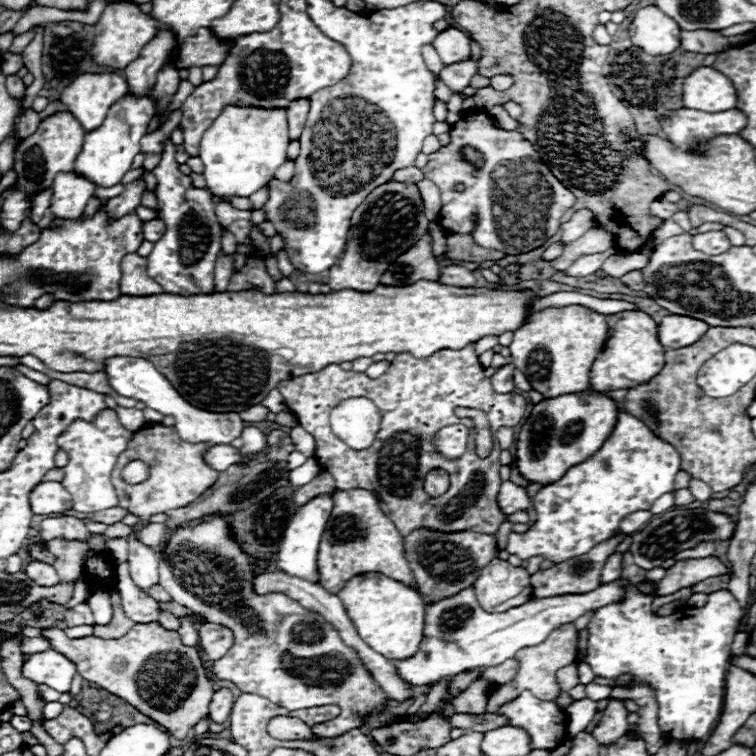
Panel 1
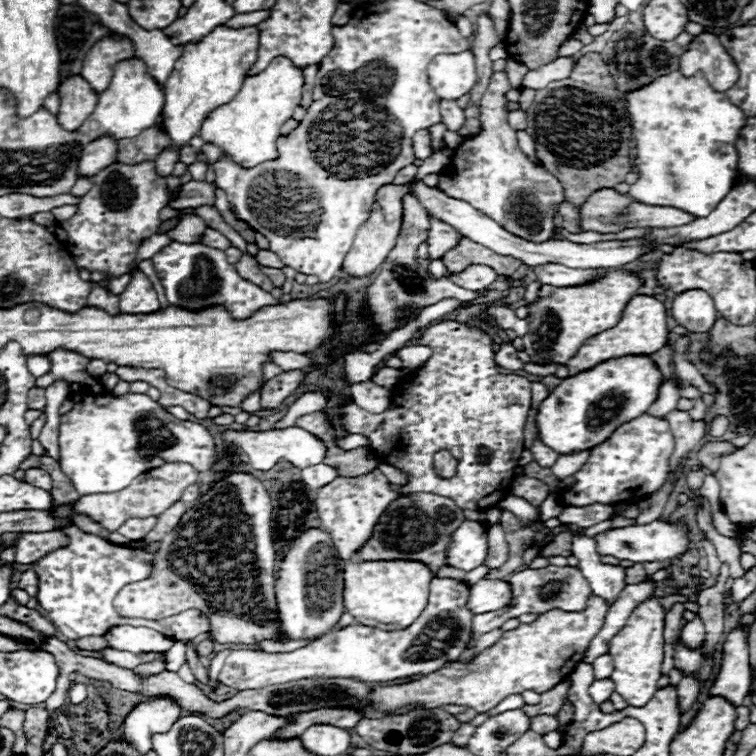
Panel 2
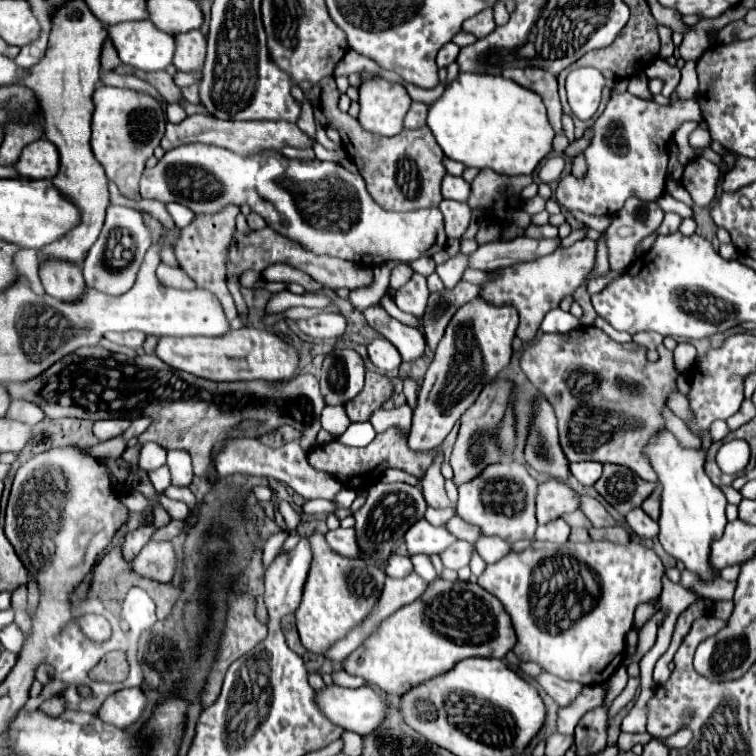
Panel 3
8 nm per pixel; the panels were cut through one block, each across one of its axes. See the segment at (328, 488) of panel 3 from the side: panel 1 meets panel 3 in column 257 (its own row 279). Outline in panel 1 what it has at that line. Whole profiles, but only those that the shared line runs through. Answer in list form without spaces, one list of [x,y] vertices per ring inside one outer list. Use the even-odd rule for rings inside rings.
[[[444,266],[438,282],[448,284],[448,286],[468,288],[468,286],[474,286],[474,284],[476,284],[476,278],[474,278],[474,274],[472,274],[470,270],[466,270],[464,266]]]

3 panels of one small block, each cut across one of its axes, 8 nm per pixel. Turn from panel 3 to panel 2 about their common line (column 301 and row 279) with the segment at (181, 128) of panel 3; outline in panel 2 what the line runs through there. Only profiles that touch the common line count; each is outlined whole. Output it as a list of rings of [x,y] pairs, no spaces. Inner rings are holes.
[[[140,268],[132,270],[132,278],[126,286],[126,290],[120,294],[120,312],[124,314],[150,314],[160,308],[158,296],[150,284],[150,280],[144,276]]]

